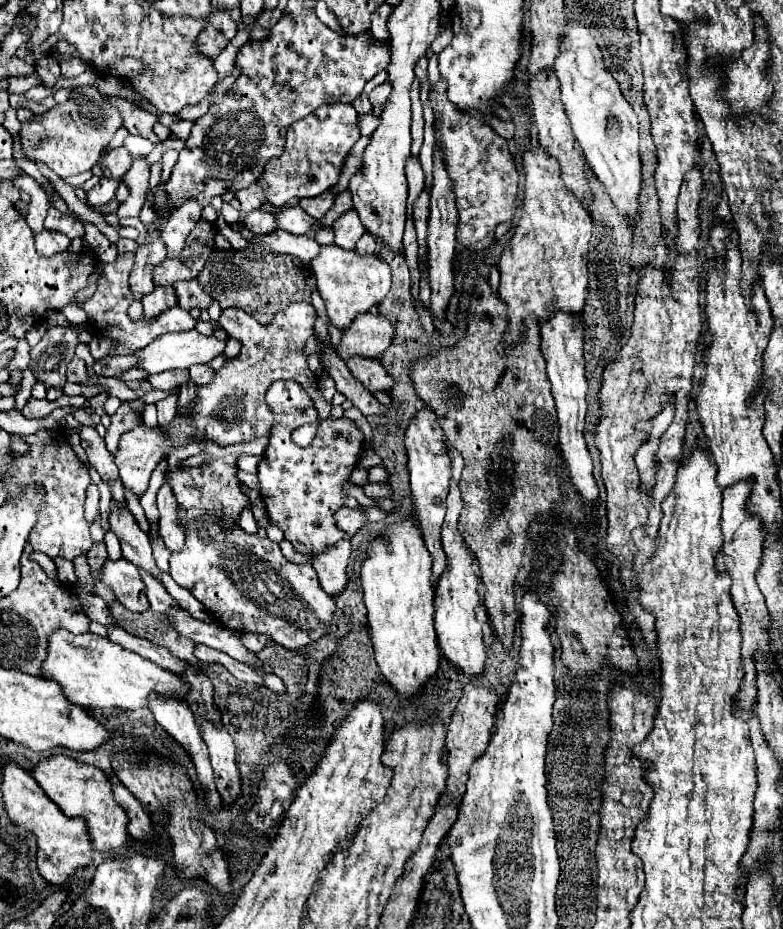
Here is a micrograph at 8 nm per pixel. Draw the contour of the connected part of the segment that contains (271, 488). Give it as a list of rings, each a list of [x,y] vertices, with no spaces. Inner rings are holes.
[[[327,417],[307,449],[297,447],[289,435],[291,429],[287,431],[279,423],[273,425],[269,445],[257,471],[261,483],[259,493],[271,523],[283,529],[285,539],[291,541],[299,553],[323,553],[327,545],[347,539],[347,535],[337,529],[333,513],[343,507],[345,493],[341,491],[341,485],[363,451],[363,433],[347,417]]]

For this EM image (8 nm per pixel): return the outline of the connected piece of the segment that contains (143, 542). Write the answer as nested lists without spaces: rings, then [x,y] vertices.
[[[111,499],[107,521],[109,521],[111,531],[121,541],[123,559],[131,561],[133,565],[137,565],[137,567],[149,571],[153,577],[157,577],[159,569],[157,569],[153,553],[151,553],[149,535],[139,527],[139,523],[133,517],[133,513],[129,511],[129,507],[125,503],[119,503],[117,499]]]

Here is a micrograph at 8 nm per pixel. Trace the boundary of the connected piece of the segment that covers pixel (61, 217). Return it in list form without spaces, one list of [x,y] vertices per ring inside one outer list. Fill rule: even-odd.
[[[55,207],[49,209],[47,219],[45,219],[45,227],[51,231],[65,233],[69,239],[77,239],[77,237],[85,235],[85,225],[77,219],[75,213],[63,213]]]

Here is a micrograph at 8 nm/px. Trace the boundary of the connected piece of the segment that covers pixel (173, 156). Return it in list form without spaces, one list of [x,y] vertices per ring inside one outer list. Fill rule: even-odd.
[[[164,149],[164,153],[162,155],[161,163],[162,163],[162,172],[161,172],[161,181],[166,183],[171,175],[171,171],[177,162],[179,156],[179,152],[174,149]]]

